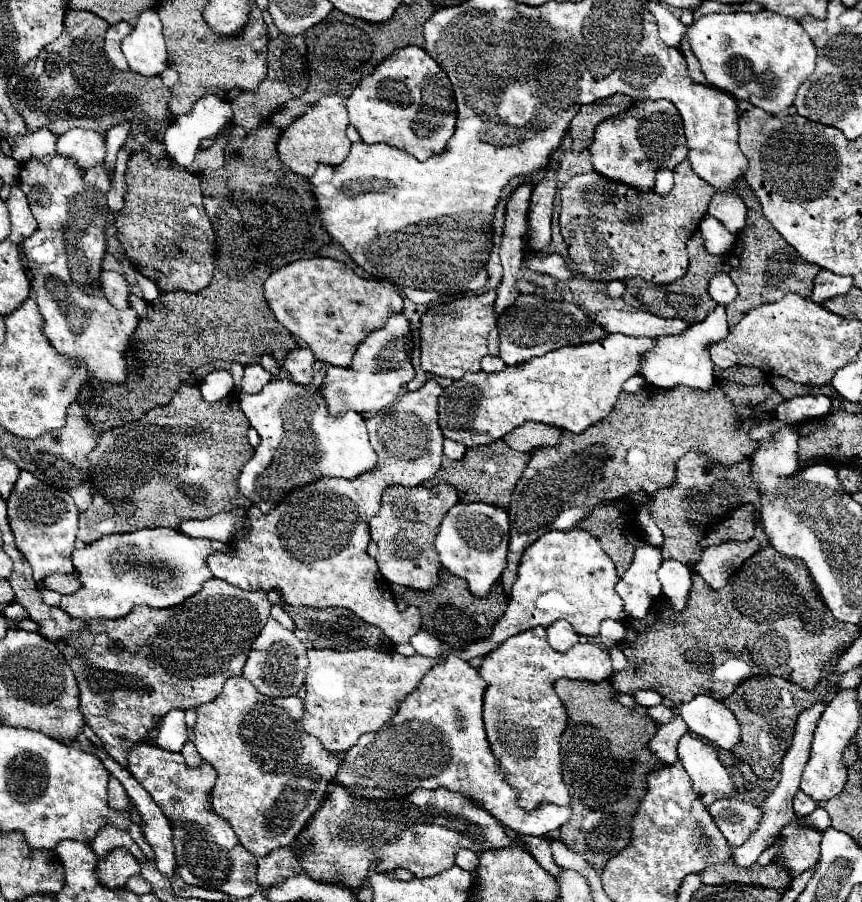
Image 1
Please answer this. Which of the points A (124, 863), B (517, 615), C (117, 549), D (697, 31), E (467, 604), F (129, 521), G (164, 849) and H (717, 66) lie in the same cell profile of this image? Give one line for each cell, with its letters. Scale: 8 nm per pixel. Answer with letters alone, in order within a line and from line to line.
A
B
C
D H
E
F
G

